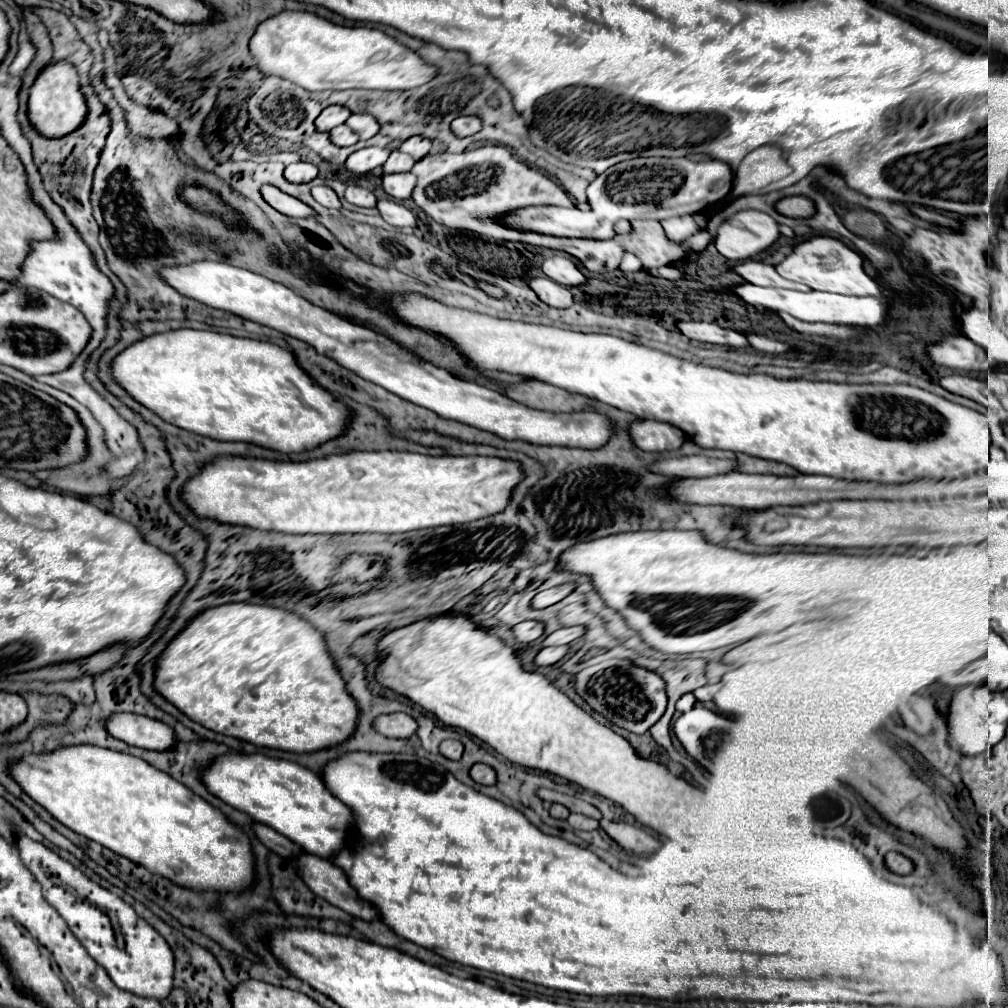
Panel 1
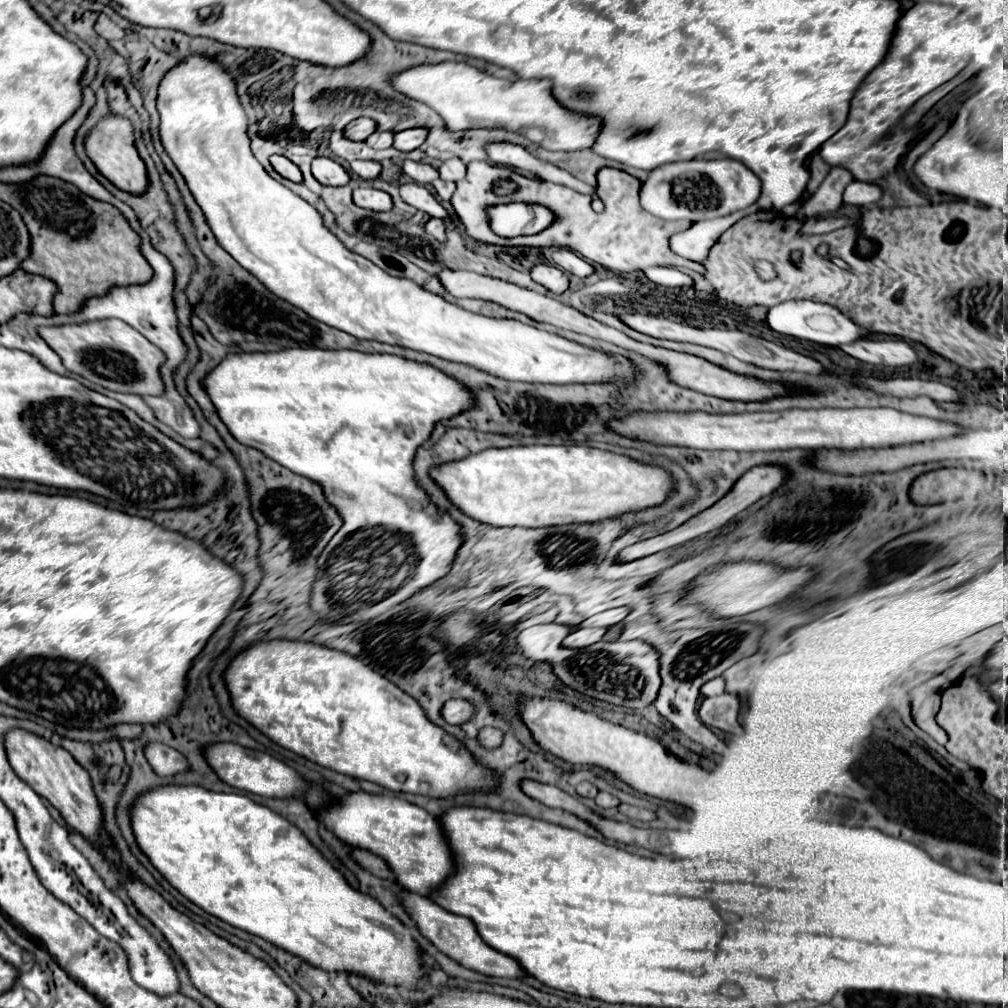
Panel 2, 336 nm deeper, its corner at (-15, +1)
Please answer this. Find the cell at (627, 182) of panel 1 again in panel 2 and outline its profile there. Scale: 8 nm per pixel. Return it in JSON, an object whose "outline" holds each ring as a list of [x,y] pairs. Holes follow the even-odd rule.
{"outline":[[[733,158],[689,160],[689,162],[663,164],[655,168],[643,182],[641,204],[643,208],[647,208],[647,212],[663,220],[687,218],[691,222],[699,222],[743,210],[755,204],[759,194],[761,194],[759,176],[739,160]]]}

